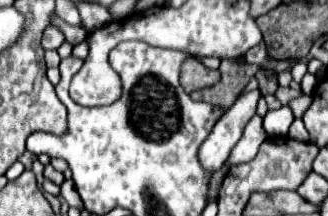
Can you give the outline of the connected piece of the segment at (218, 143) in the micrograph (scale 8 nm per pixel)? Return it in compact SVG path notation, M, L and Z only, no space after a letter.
M251 90L245 96L239 96L233 108L229 108L229 112L225 112L219 118L219 122L213 126L211 136L203 142L199 152L199 158L205 170L215 172L225 164L233 146L239 142L243 128L255 116L259 98L261 98L259 90Z

